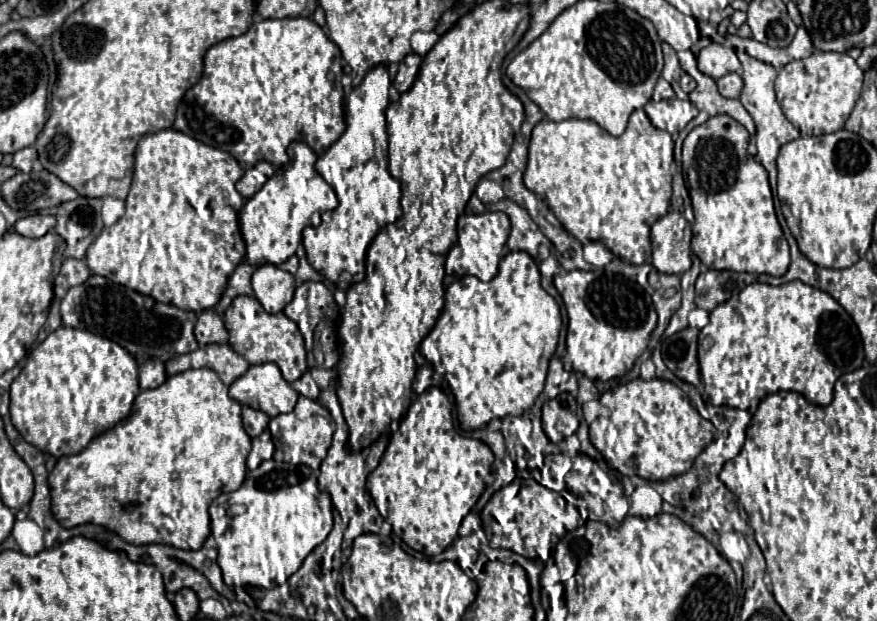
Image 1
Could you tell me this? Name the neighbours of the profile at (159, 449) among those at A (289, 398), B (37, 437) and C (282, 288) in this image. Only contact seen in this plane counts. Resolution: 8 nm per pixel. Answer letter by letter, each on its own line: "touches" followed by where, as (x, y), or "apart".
A: touches (232, 397)
B: touches (103, 432)
C: apart

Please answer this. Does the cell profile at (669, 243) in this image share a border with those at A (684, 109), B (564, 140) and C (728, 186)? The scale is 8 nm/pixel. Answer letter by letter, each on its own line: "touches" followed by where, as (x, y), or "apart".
A: apart
B: touches (650, 230)
C: touches (692, 238)

